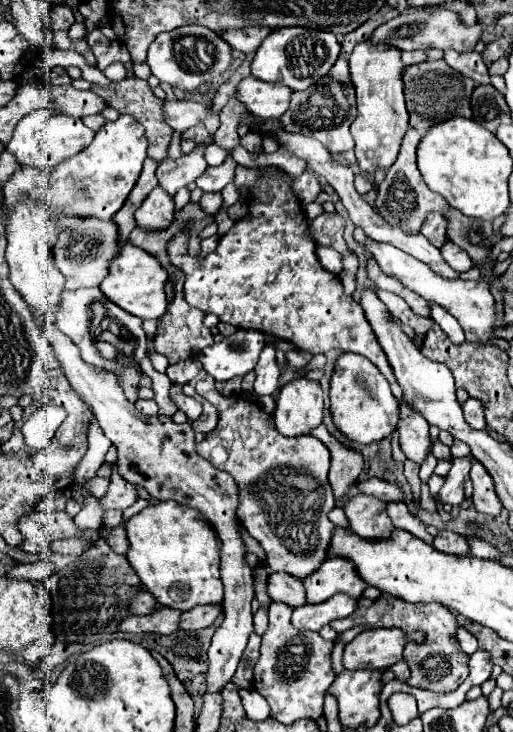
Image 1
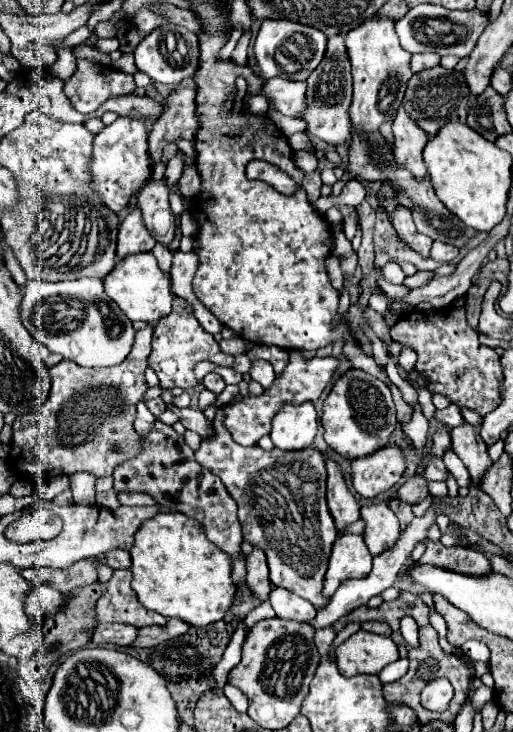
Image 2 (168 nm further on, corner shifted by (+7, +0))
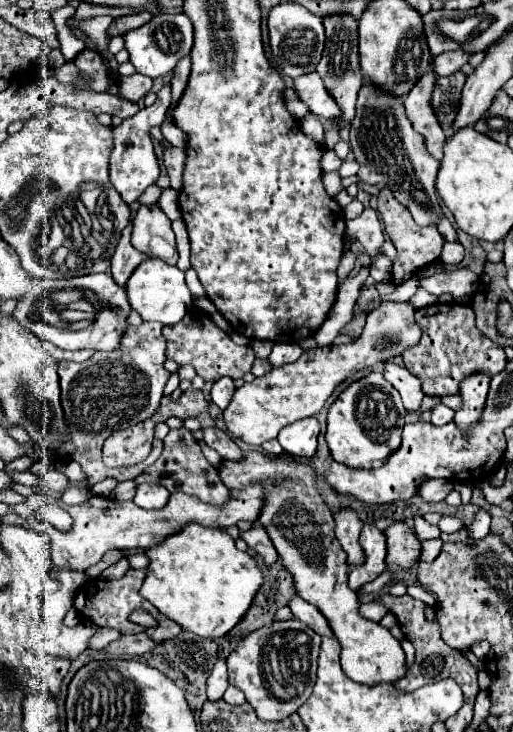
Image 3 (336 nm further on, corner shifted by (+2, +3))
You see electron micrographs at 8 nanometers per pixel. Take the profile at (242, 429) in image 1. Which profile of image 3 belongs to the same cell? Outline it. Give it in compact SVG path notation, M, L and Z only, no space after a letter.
M245 451L245 461L221 461L219 477L229 489L245 489L249 485L261 485L261 481L273 481L273 485L265 489L267 499L257 523L269 533L279 559L283 561L283 569L293 577L297 595L313 603L339 637L343 647L341 667L345 675L365 685L401 679L405 675L405 653L401 643L389 629L367 621L357 613L357 593L347 587L347 555L335 537L333 515L317 489L315 469L287 455L271 459L259 451Z

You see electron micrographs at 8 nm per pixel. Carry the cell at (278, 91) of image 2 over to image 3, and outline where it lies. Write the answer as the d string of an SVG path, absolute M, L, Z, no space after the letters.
M317 73L301 75L293 83L295 83L293 89L295 89L299 101L303 101L313 115L319 115L325 119L335 119L341 115L333 97L323 89L323 81Z

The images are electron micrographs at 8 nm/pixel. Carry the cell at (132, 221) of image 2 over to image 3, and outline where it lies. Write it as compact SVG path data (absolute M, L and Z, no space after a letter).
M131 223L123 229L121 239L117 243L117 249L111 257L111 275L117 281L117 285L125 285L129 275L135 271L135 267L139 263L143 263L147 257L143 253L137 253L137 249L133 249L131 245Z

